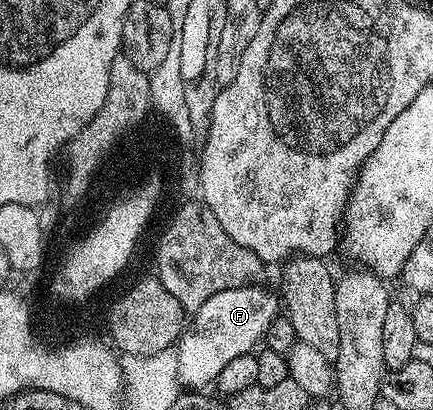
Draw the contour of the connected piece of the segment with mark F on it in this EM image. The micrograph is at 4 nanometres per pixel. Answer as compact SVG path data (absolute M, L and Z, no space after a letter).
M263 285L237 287L233 291L217 291L199 309L177 342L177 375L180 386L199 391L210 386L221 375L221 370L237 355L252 352L264 340L269 323L280 316L281 301Z

